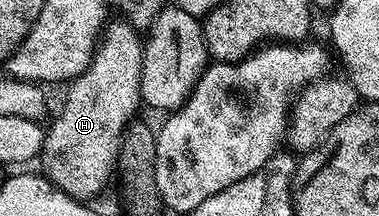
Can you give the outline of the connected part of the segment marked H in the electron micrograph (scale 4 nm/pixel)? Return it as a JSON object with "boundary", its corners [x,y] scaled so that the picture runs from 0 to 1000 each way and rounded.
{"boundary":[[[309,74],[274,120],[230,315],[187,366],[179,440],[158,491],[158,532],[127,583],[103,745],[116,745],[113,801],[164,889],[203,926],[243,926],[274,880],[274,856],[309,782],[317,653],[327,597],[351,560],[359,505],[372,505],[369,356],[380,204],[372,144],[325,79]]]}

